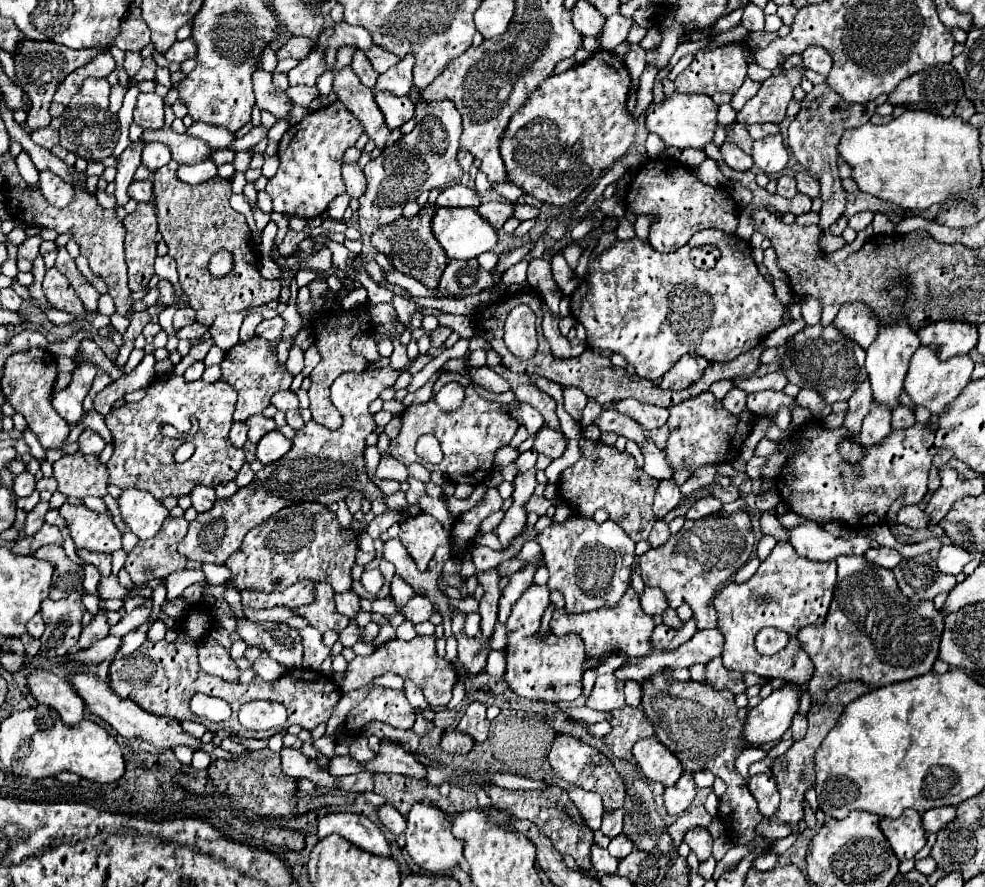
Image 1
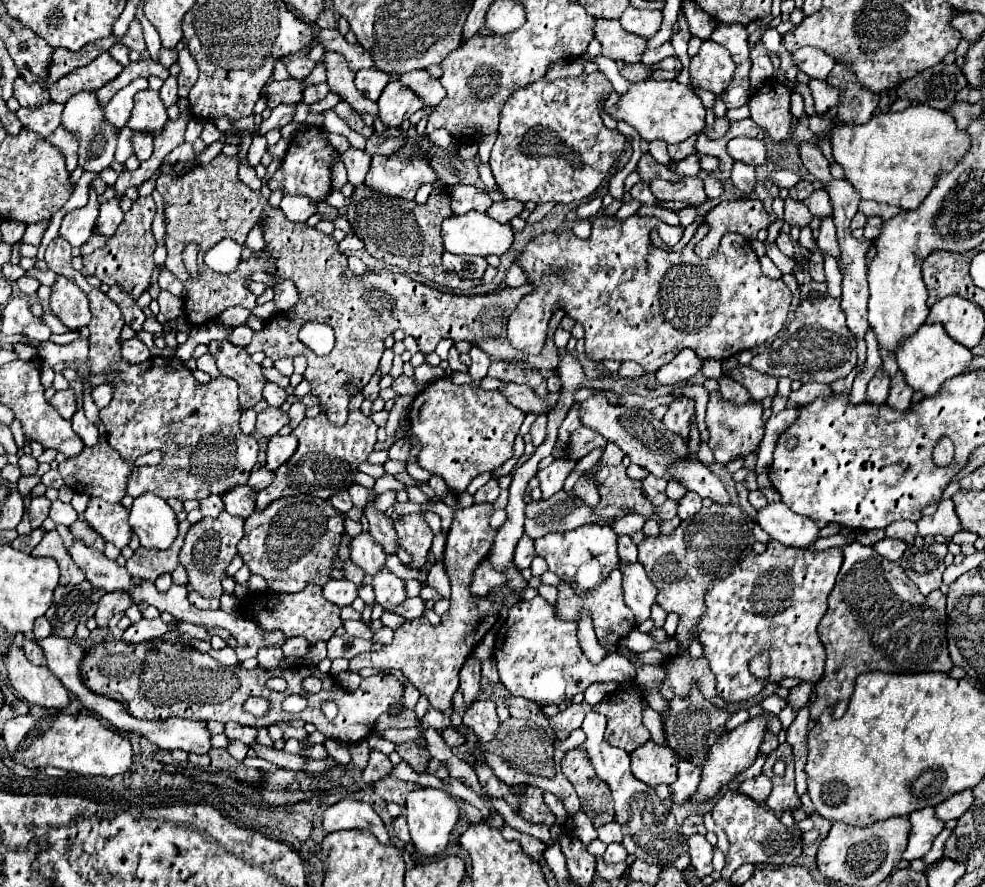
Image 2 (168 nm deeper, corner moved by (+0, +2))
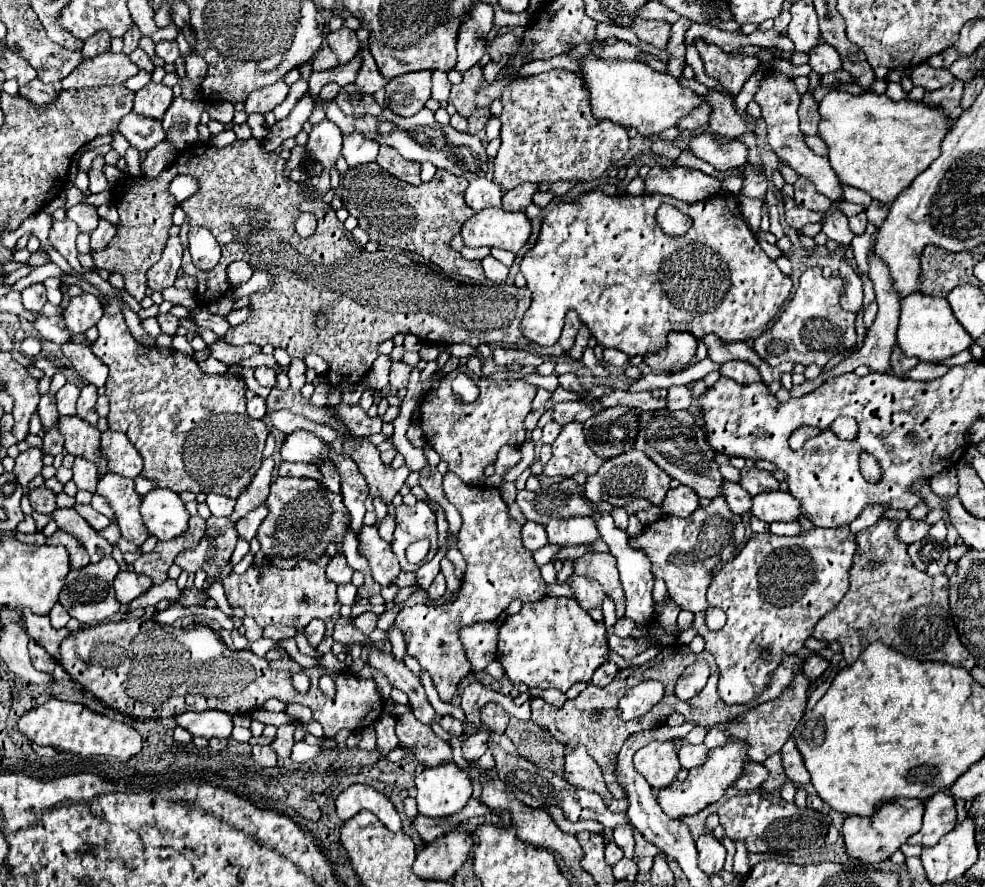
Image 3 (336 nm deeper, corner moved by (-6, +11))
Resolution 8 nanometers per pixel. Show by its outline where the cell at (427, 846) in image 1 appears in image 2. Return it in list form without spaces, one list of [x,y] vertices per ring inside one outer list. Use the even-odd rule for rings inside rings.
[[[420,787],[408,793],[406,797],[406,819],[408,819],[408,829],[410,829],[410,839],[420,857],[436,857],[446,851],[448,841],[450,841],[450,831],[458,821],[458,807],[452,795],[440,791],[440,789],[430,789],[430,787]]]

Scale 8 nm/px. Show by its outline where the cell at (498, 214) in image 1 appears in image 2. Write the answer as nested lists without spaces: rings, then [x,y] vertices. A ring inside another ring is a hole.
[[[502,199],[502,201],[492,203],[486,213],[488,213],[492,219],[496,219],[498,223],[510,223],[516,215],[522,213],[522,209],[524,209],[524,203],[522,203],[522,201]]]

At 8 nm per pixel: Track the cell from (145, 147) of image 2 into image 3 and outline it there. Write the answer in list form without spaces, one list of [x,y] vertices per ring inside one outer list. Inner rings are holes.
[[[130,112],[120,120],[118,132],[138,150],[152,150],[166,138],[160,120],[146,118],[134,112]]]

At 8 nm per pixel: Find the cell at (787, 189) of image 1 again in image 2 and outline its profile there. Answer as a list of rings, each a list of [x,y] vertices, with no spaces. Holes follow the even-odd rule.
[[[798,181],[794,187],[790,187],[790,197],[792,199],[798,199],[798,201],[804,201],[810,193],[812,193],[812,187],[816,187],[816,185],[812,185],[810,181]]]

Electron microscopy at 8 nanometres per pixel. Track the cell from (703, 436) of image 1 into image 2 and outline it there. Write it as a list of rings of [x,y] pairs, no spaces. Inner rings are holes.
[[[682,397],[678,401],[674,401],[670,407],[668,407],[668,413],[664,417],[664,425],[684,437],[684,441],[690,439],[690,431],[692,431],[692,417],[696,415],[696,409],[694,409],[694,399],[690,397]]]

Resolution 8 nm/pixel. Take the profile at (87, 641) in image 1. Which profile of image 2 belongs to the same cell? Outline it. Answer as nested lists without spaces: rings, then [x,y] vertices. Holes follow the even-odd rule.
[[[106,593],[100,601],[98,601],[98,609],[94,613],[94,619],[96,619],[96,625],[98,627],[106,627],[108,621],[112,619],[114,613],[118,611],[124,611],[126,607],[132,605],[132,599],[128,599],[128,593]]]

